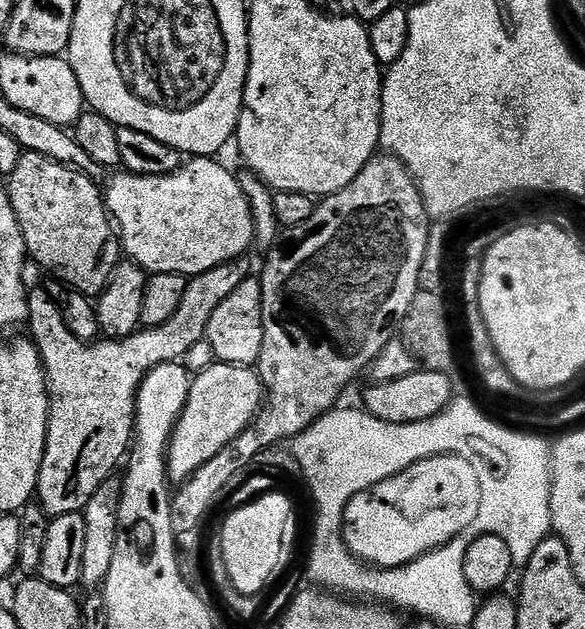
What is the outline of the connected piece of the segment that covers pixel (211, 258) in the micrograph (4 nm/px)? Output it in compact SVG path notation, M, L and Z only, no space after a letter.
M195 157L183 163L178 171L165 176L142 176L141 174L118 172L122 174L116 175L109 182L108 188L105 187L104 197L106 200L106 209L110 211L110 215L119 231L119 238L122 239L123 253L147 273L163 274L164 272L172 272L174 275L184 275L187 278L191 278L200 272L208 272L208 268L216 268L225 262L241 259L243 257L242 253L244 253L249 246L252 246L254 242L254 221L252 220L252 212L250 211L248 200L240 188L237 177L235 177L233 173L230 175L220 163L214 161L218 160L215 160L213 157Z

